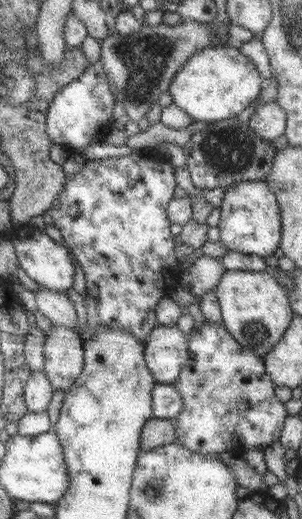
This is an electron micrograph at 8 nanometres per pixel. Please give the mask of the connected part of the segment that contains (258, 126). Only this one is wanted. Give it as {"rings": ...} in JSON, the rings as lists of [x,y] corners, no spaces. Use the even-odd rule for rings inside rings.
{"rings":[[[275,100],[251,104],[254,112],[248,120],[249,128],[263,140],[279,138],[285,130],[286,114]]]}

